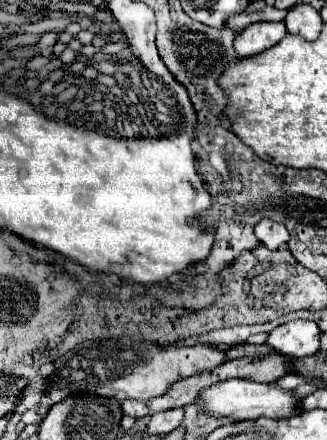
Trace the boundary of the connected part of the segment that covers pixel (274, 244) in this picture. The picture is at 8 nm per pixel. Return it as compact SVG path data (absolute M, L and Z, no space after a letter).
M261 219L253 231L255 231L255 237L269 249L279 249L283 243L289 241L287 227L273 219Z

